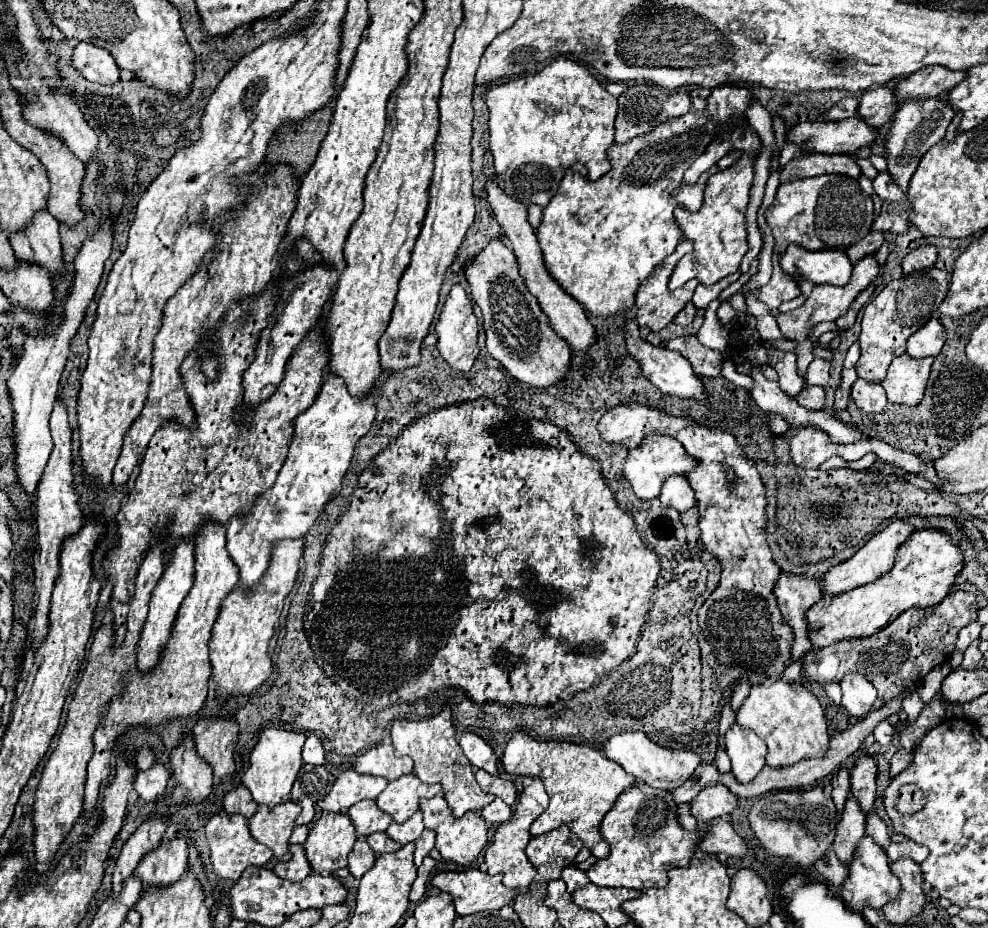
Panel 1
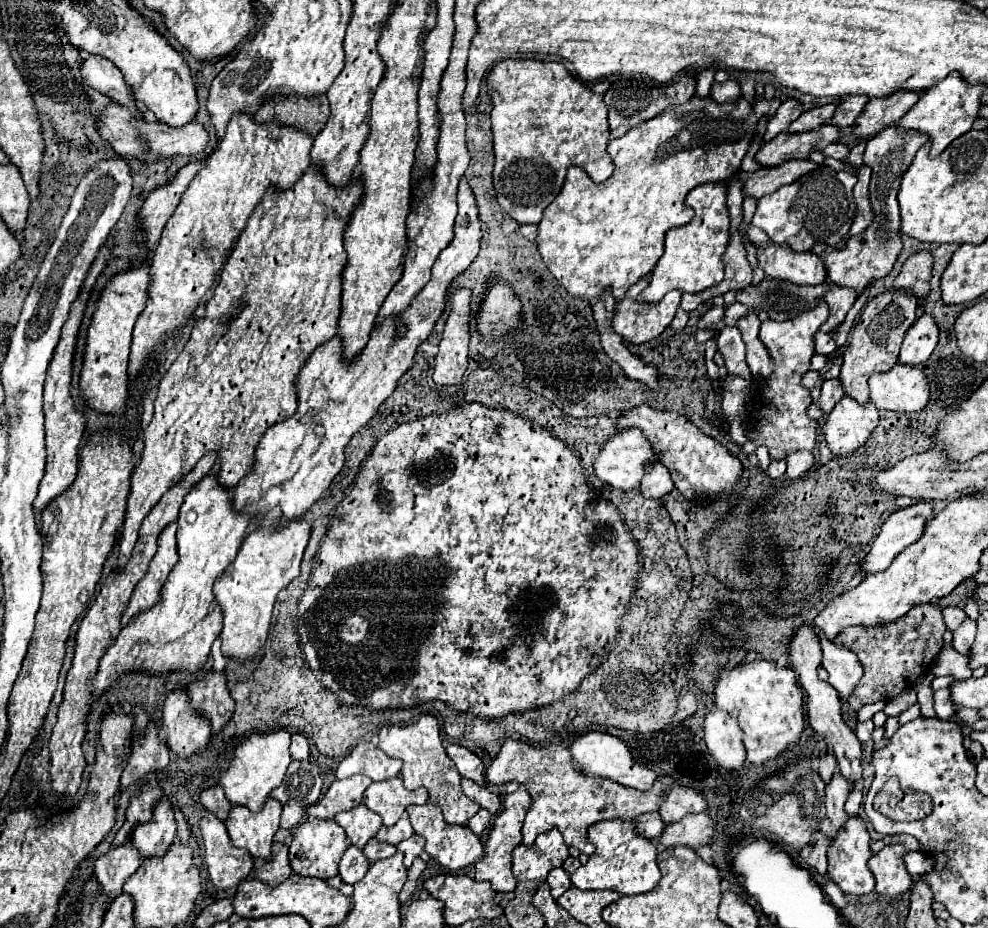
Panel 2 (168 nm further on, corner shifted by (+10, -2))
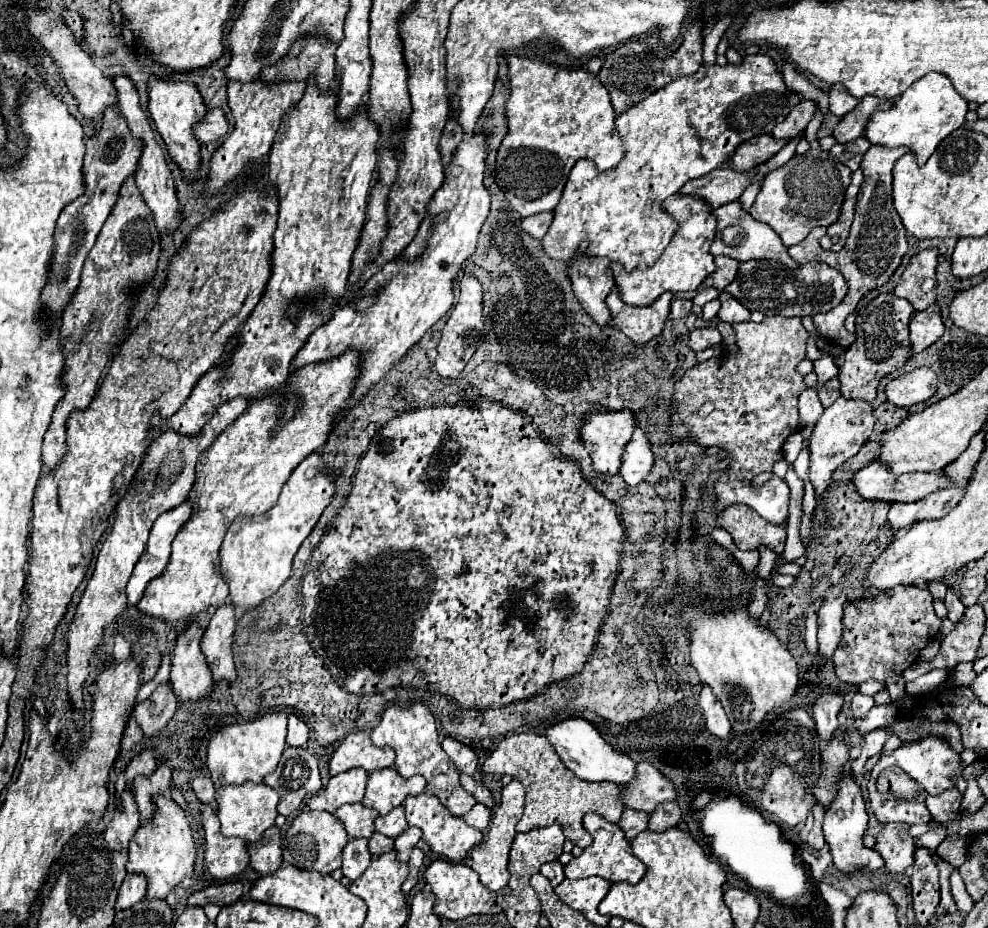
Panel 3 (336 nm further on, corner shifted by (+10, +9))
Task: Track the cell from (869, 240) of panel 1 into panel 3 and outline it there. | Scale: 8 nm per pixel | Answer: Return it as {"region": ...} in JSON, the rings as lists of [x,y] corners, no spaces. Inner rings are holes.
{"region":[[[870,146],[870,150],[864,154],[860,168],[864,174],[864,182],[860,186],[858,192],[858,202],[856,202],[856,216],[850,228],[850,236],[844,244],[844,248],[836,254],[830,254],[826,250],[822,250],[818,246],[818,238],[822,234],[822,228],[814,228],[806,240],[802,240],[796,246],[788,248],[790,258],[794,258],[794,262],[802,264],[802,262],[826,262],[830,268],[838,270],[844,280],[848,282],[848,294],[846,298],[832,308],[830,312],[824,314],[814,314],[812,322],[818,330],[820,336],[824,336],[830,344],[834,346],[842,346],[848,348],[854,344],[856,336],[852,332],[848,332],[844,328],[844,320],[850,312],[854,312],[856,304],[872,290],[882,288],[890,276],[896,272],[896,268],[900,266],[906,250],[908,250],[908,242],[906,242],[906,230],[898,218],[898,212],[892,206],[892,166],[894,162],[906,154],[906,148],[884,148],[884,146]]]}

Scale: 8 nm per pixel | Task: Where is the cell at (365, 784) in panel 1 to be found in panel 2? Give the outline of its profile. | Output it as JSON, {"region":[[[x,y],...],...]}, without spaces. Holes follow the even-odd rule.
{"region":[[[354,775],[350,779],[336,779],[328,787],[326,795],[318,803],[310,805],[310,813],[318,819],[334,819],[336,813],[360,805],[362,795],[370,783],[372,781],[362,775]]]}

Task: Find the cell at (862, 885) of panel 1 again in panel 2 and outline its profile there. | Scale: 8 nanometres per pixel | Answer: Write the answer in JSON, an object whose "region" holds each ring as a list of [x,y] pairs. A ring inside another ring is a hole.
{"region":[[[850,817],[844,827],[838,831],[838,835],[832,839],[832,845],[828,849],[828,877],[846,893],[846,895],[854,895],[854,897],[862,897],[868,895],[870,891],[874,891],[874,875],[868,867],[868,861],[872,857],[872,849],[870,849],[870,835],[866,831],[866,823],[858,817]]]}

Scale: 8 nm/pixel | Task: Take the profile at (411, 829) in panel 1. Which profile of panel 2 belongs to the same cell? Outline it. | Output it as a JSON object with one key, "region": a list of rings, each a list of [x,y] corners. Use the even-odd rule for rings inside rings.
{"region":[[[402,815],[396,825],[392,825],[392,827],[382,825],[380,831],[376,833],[376,839],[378,839],[378,841],[384,841],[384,843],[398,845],[400,841],[404,841],[404,839],[408,839],[408,837],[412,837],[412,835],[414,835],[414,829],[412,829],[412,825],[410,825],[408,815]]]}

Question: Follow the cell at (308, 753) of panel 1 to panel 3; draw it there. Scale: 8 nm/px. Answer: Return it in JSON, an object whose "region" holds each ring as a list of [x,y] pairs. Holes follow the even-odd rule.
{"region":[[[294,714],[288,716],[286,746],[304,746],[308,742],[308,726]]]}

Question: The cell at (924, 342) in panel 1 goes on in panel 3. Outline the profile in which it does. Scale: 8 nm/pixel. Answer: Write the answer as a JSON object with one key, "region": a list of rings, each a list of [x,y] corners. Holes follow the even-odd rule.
{"region":[[[932,304],[922,312],[916,312],[910,320],[910,342],[914,352],[922,352],[932,346],[944,334],[944,322],[940,306]]]}

